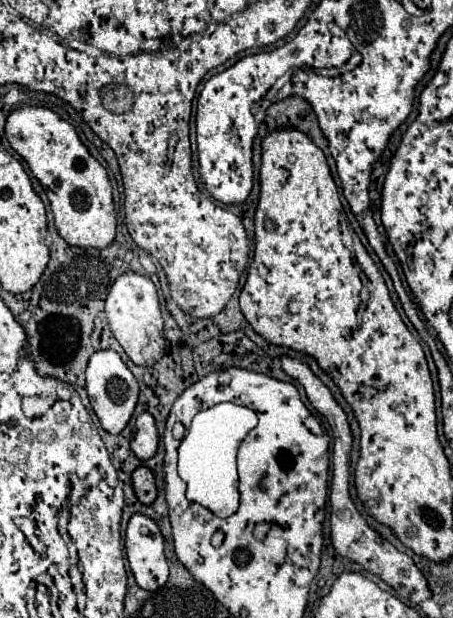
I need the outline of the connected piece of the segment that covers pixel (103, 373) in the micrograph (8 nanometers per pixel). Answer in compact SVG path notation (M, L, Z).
M97 351L91 355L89 365L87 365L87 393L93 405L93 411L101 423L101 427L109 433L121 433L125 429L125 425L129 423L135 405L137 405L137 397L139 397L139 383L133 377L133 373L127 369L127 365L121 361L121 357L111 351Z

